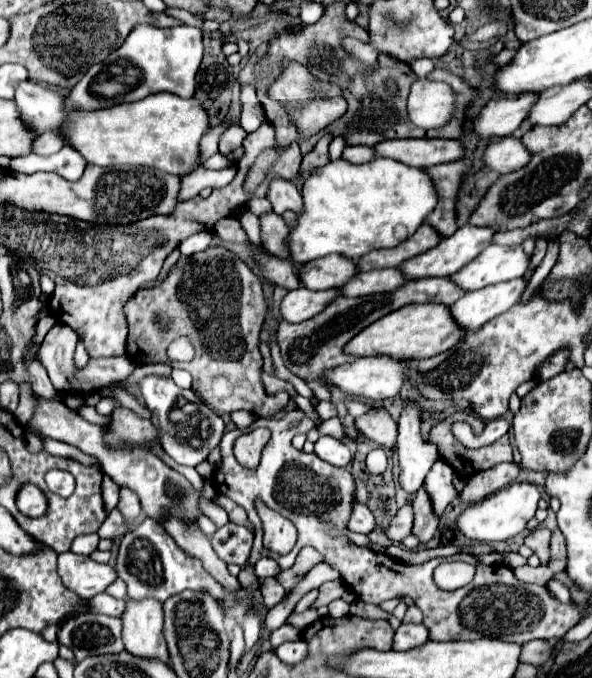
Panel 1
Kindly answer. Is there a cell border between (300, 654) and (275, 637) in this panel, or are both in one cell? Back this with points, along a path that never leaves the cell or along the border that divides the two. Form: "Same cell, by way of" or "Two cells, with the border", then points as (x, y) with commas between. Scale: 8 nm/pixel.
Two cells, with the border (276, 649), (278, 648), (278, 646), (281, 646), (284, 642), (301, 639)

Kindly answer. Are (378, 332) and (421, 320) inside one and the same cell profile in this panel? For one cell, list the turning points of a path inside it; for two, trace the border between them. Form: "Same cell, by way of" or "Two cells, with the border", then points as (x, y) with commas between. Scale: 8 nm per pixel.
Same cell, by way of (399, 335)

